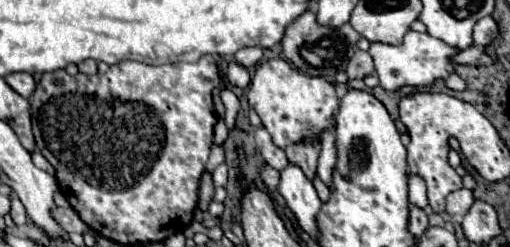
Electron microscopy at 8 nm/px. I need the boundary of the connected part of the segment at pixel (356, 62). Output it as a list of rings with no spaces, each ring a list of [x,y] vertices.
[[[356,51],[354,57],[348,61],[348,69],[346,69],[348,79],[364,79],[370,73],[374,73],[372,57],[366,51]]]

